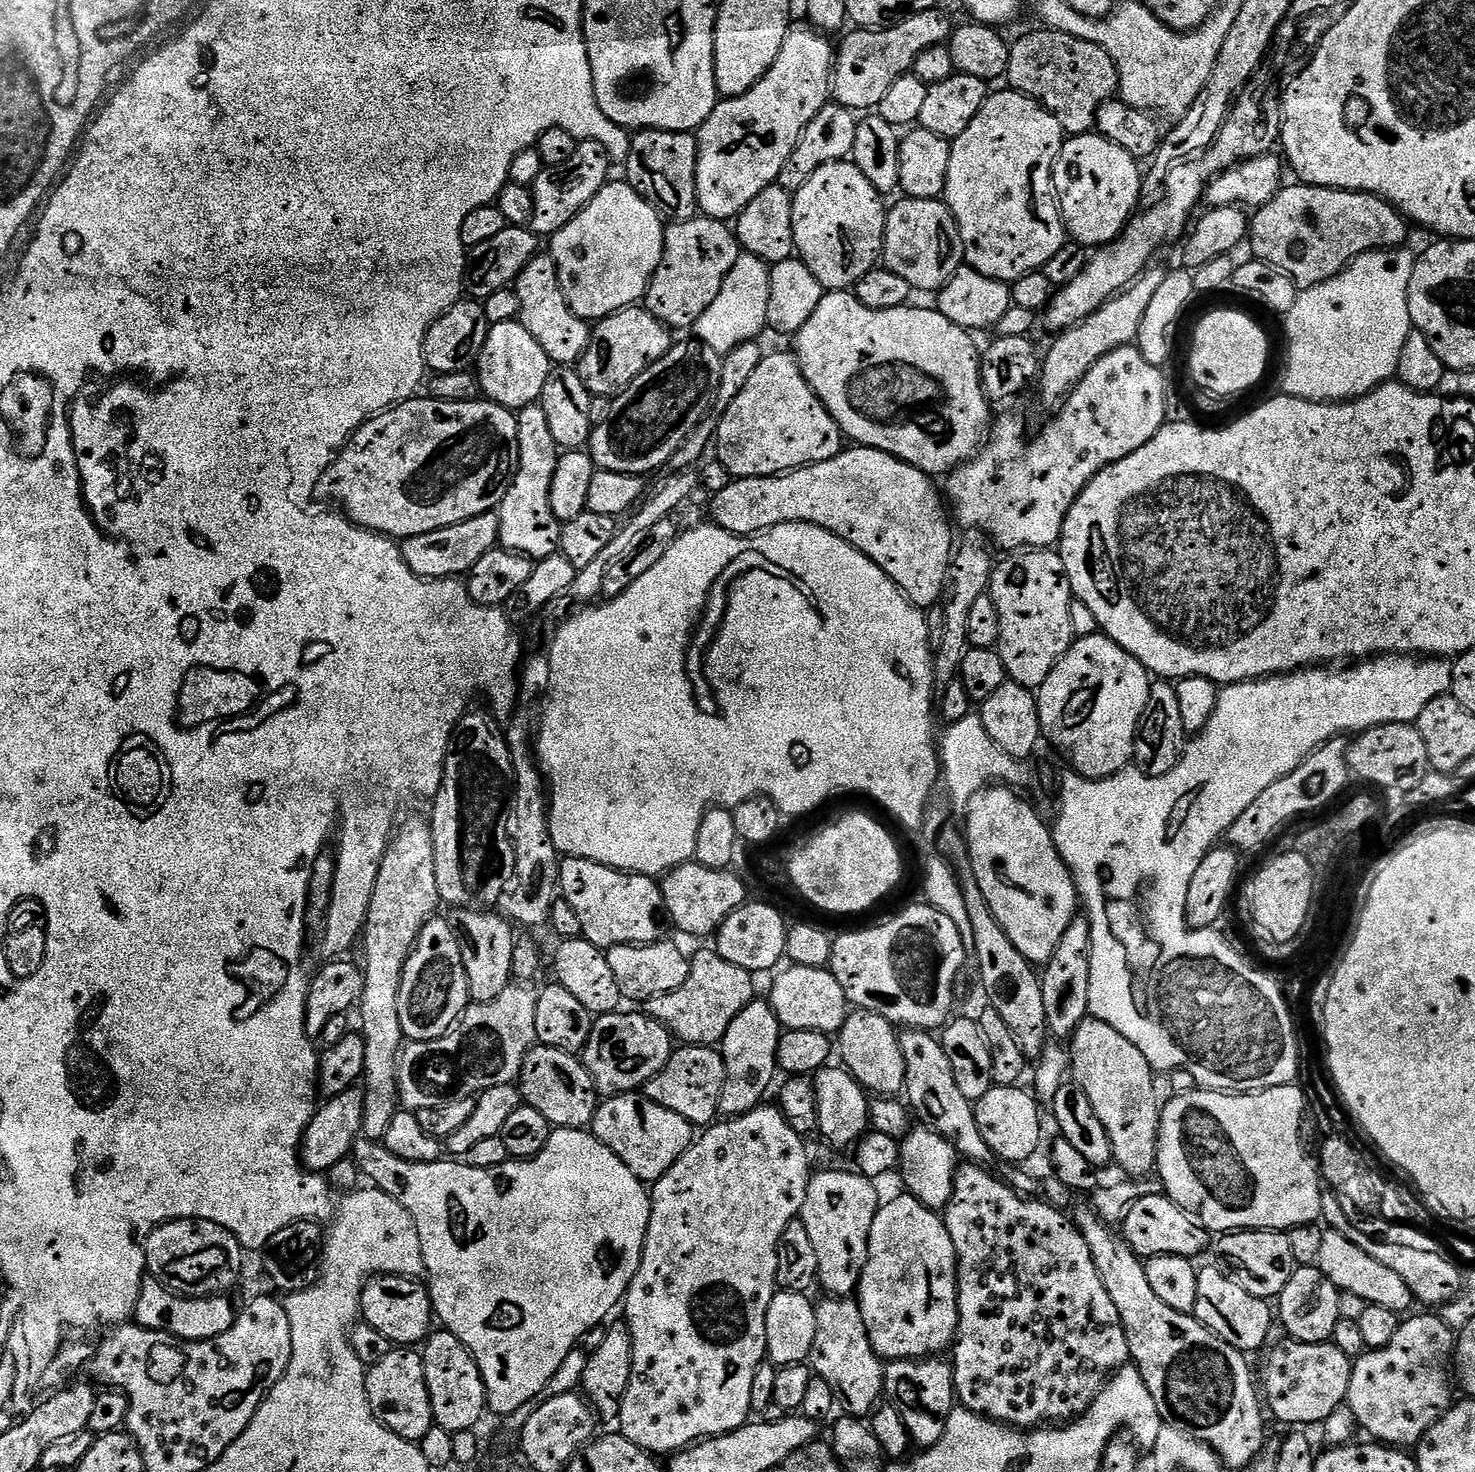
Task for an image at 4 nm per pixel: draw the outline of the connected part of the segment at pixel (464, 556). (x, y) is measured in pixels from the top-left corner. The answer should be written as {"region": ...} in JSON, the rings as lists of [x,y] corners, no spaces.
{"region":[[[493,510],[478,514],[466,522],[446,526],[442,530],[430,530],[430,534],[407,537],[400,544],[400,553],[416,576],[426,580],[446,580],[460,578],[471,572],[472,568],[492,548],[497,547],[500,538],[500,513]]]}

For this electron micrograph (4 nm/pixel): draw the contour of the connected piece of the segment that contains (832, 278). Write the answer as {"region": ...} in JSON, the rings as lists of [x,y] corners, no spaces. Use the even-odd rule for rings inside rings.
{"region":[[[851,159],[830,162],[796,191],[792,198],[795,255],[826,290],[848,290],[877,267],[884,251],[886,204],[866,174]]]}

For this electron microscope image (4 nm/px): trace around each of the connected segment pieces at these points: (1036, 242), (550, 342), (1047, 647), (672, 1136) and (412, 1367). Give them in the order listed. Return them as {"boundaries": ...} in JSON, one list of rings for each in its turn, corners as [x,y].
{"boundaries":[[[[1007,94],[1008,96],[989,95],[988,100],[982,106],[980,113],[951,141],[952,149],[950,150],[950,170],[946,178],[943,199],[946,201],[948,209],[952,212],[952,217],[956,219],[958,234],[960,235],[960,245],[964,247],[964,260],[974,269],[986,278],[1003,280],[1005,282],[1014,282],[1022,278],[1027,272],[1037,271],[1038,266],[1050,262],[1054,254],[1058,254],[1062,243],[1062,221],[1060,218],[1060,206],[1054,199],[1054,189],[1052,187],[1052,165],[1058,158],[1060,146],[1062,143],[1062,133],[1060,123],[1054,120],[1049,112],[1045,112],[1041,104],[1030,102],[1027,96],[1019,94]]],[[[537,254],[533,257],[515,279],[514,289],[520,303],[520,324],[534,334],[538,346],[546,350],[548,359],[556,366],[575,365],[592,337],[592,328],[589,321],[570,310],[551,255]]],[[[1037,548],[1016,550],[1005,556],[1008,557],[1001,564],[999,561],[993,567],[990,585],[992,601],[994,606],[998,606],[998,622],[1002,622],[998,651],[1011,683],[1038,690],[1042,682],[1046,682],[1050,670],[1054,670],[1054,666],[1068,652],[1074,639],[1070,626],[1070,606],[1074,599],[1072,587],[1059,551]]],[[[640,1090],[601,1099],[596,1105],[590,1131],[602,1146],[614,1150],[632,1173],[645,1182],[660,1180],[662,1174],[686,1154],[694,1139],[694,1126],[686,1122],[682,1114],[674,1114],[674,1110],[658,1106],[658,1102],[650,1102]]],[[[408,1346],[393,1347],[392,1352],[382,1358],[382,1362],[367,1369],[365,1390],[373,1414],[402,1438],[419,1442],[426,1430],[433,1428],[430,1390],[426,1386],[424,1358],[419,1351]]]]}

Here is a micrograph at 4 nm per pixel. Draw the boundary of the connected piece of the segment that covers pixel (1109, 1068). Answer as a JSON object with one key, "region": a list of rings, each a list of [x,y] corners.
{"region":[[[1089,1018],[1070,1037],[1070,1076],[1079,1088],[1086,1090],[1094,1114],[1106,1126],[1115,1167],[1120,1167],[1128,1178],[1153,1175],[1162,1099],[1156,1093],[1157,1073],[1146,1062],[1142,1050],[1130,1038],[1122,1038],[1114,1026]]]}

